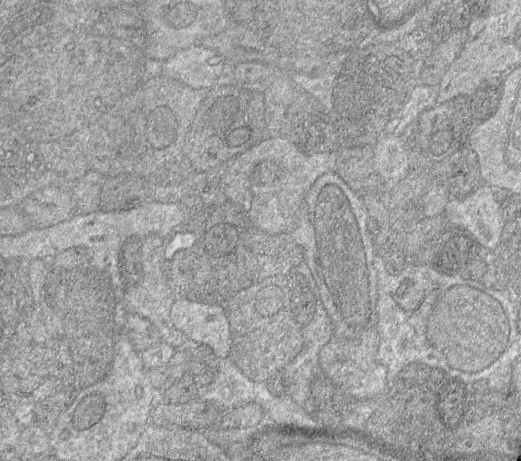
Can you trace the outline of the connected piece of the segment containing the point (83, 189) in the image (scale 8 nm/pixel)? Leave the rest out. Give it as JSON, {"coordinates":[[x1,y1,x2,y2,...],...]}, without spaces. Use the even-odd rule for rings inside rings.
{"coordinates":[[90,170,71,190,78,214,87,214,100,209,100,192,108,177]]}

